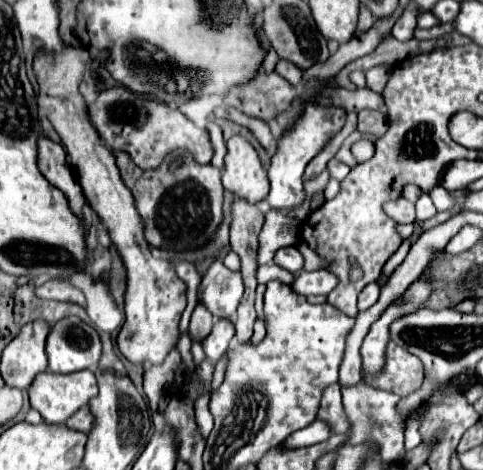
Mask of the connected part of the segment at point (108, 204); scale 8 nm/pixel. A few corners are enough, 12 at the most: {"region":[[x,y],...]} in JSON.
{"region":[[89,50],[39,54],[39,106],[127,270],[119,352],[163,364],[187,286],[153,258],[79,92]]}

